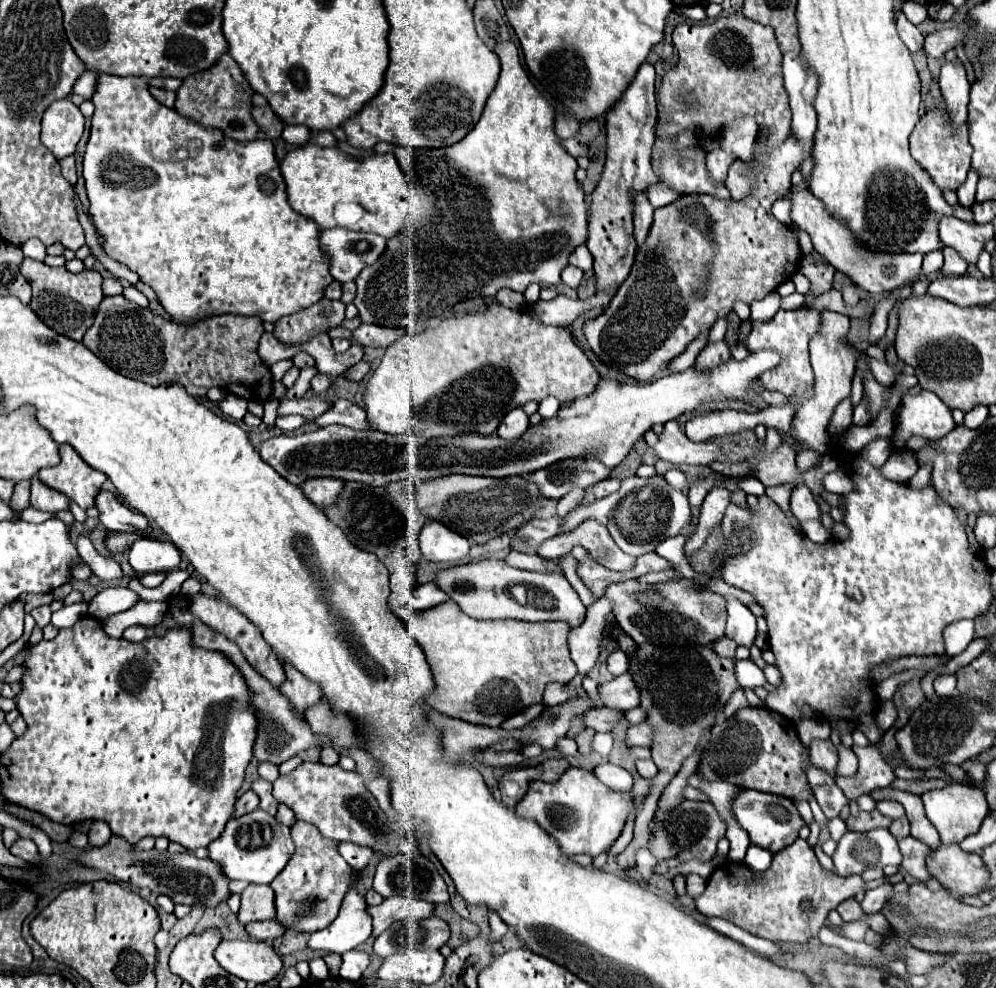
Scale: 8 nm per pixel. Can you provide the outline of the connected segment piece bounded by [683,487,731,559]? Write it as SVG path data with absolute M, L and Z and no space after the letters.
M713 487L703 505L701 505L701 515L699 515L699 523L697 523L697 529L695 533L685 541L685 547L683 547L683 553L685 553L685 559L689 559L695 551L699 551L705 543L705 539L711 535L711 531L721 523L721 517L727 509L727 505L731 503L731 493L723 487Z

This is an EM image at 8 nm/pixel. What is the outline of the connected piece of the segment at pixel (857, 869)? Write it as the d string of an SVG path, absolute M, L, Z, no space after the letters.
M873 829L867 833L847 831L833 855L835 871L843 877L863 873L869 867L885 867L901 863L901 851L889 829Z

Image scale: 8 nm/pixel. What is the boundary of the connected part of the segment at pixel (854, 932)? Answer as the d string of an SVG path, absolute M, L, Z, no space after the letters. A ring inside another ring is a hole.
M862 921L844 923L841 927L841 935L851 940L862 940L868 930L866 924Z

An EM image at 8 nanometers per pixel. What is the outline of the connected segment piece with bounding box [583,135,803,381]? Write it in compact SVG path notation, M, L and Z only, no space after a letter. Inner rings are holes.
M789 135L787 141L773 149L773 153L755 153L753 161L759 187L755 187L747 199L725 201L711 195L681 195L671 205L655 209L651 231L643 247L637 247L629 277L613 295L607 311L583 325L583 335L591 351L619 373L637 381L651 381L671 363L671 359L681 355L693 339L709 331L719 317L727 317L737 301L753 303L763 299L783 281L791 279L799 269L799 257L803 255L799 251L797 235L773 217L771 205L789 193L791 175L799 167L801 159L801 145Z

